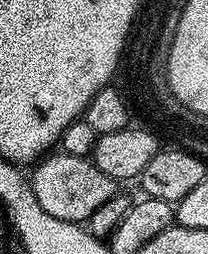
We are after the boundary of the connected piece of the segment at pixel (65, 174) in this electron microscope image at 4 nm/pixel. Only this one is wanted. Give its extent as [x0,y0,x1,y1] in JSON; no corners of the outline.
[30,153,118,224]

